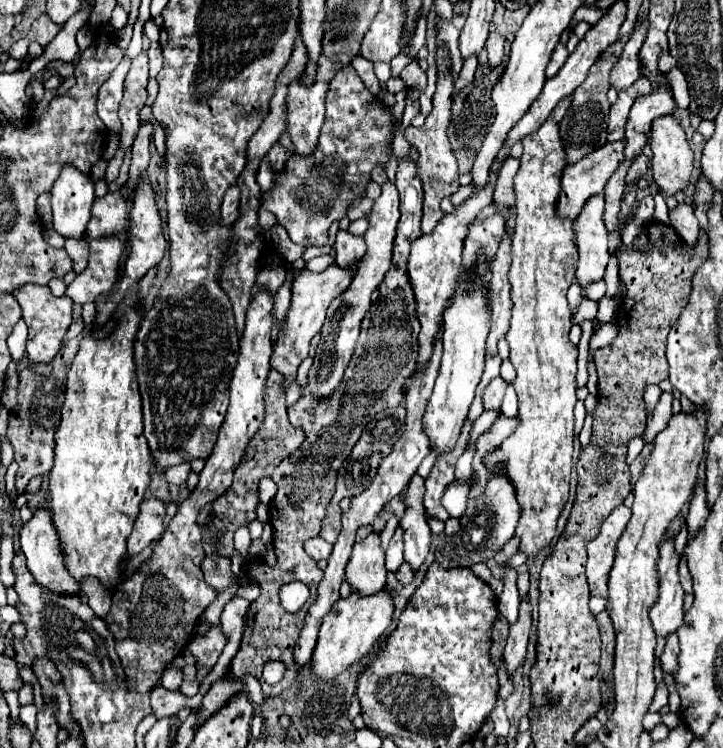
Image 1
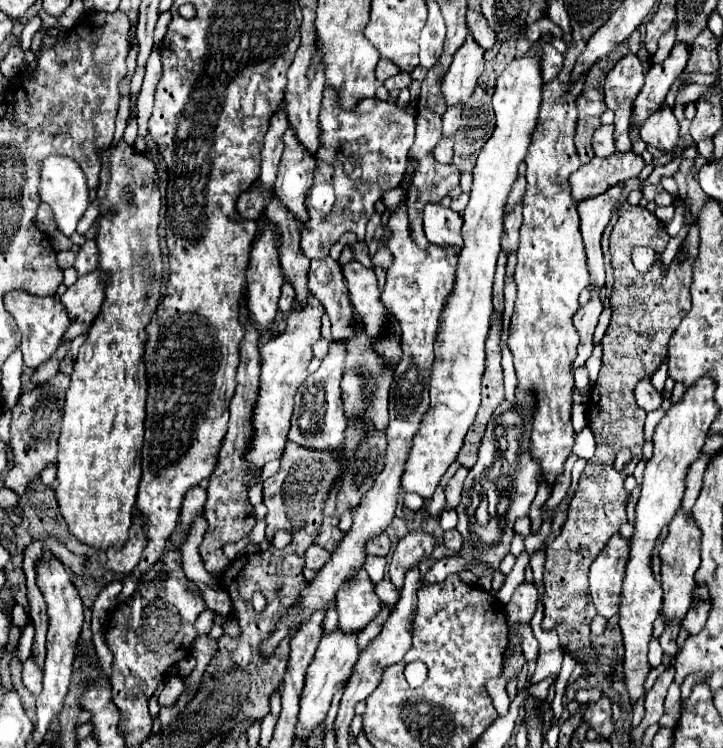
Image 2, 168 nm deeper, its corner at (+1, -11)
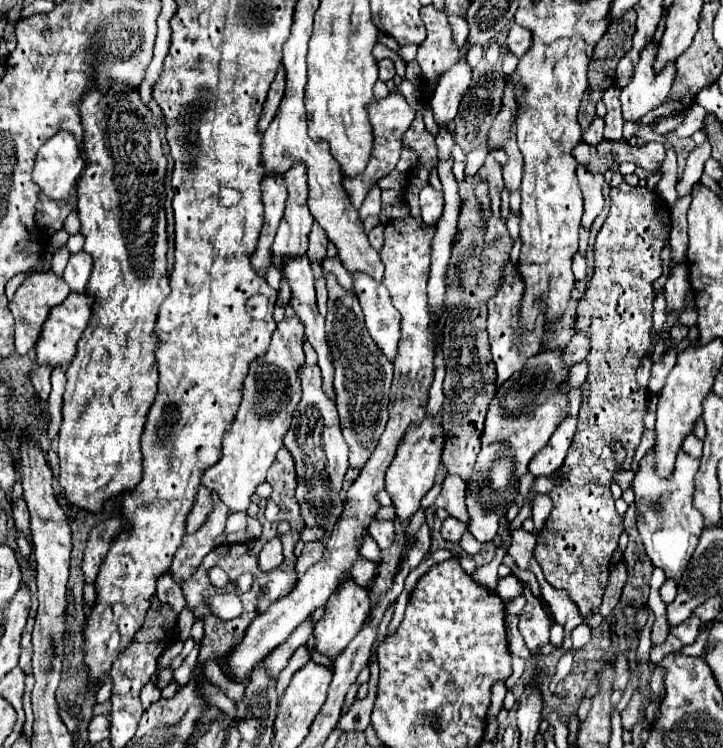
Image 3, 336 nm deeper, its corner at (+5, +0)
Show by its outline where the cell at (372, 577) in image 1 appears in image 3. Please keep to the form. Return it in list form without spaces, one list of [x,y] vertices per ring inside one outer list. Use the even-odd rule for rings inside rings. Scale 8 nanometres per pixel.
[[[346,579],[340,589],[336,589],[336,593],[332,593],[332,597],[328,599],[326,605],[326,613],[324,617],[316,623],[314,629],[314,637],[316,637],[316,645],[318,651],[330,659],[338,657],[344,649],[344,645],[348,645],[348,641],[352,641],[352,637],[360,631],[360,625],[364,625],[364,621],[368,619],[370,613],[370,595],[364,587],[356,585],[354,579]]]

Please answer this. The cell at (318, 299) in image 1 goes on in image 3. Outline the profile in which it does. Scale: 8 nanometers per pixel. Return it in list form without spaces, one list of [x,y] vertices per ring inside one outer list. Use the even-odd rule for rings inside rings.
[[[286,317],[278,323],[268,351],[250,363],[250,371],[242,385],[238,413],[230,429],[224,433],[222,459],[202,475],[202,485],[210,491],[218,491],[220,499],[230,507],[230,513],[248,509],[254,489],[266,479],[268,467],[282,449],[282,437],[288,431],[292,413],[300,401],[298,369],[304,365],[302,343],[304,323],[298,317]],[[266,401],[276,401],[276,409],[268,409],[264,405]]]

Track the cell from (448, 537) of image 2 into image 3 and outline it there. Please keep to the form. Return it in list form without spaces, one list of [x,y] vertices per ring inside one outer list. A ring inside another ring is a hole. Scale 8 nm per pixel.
[[[448,517],[448,519],[444,519],[444,523],[442,523],[442,537],[444,537],[446,541],[458,543],[460,537],[464,535],[464,531],[466,531],[466,525],[464,525],[462,521],[454,519],[454,517]]]

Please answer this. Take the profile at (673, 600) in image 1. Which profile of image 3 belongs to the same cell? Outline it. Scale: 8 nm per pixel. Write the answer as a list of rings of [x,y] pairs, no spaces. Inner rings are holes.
[[[650,449],[642,457],[640,469],[634,477],[634,493],[638,505],[638,531],[646,547],[646,555],[652,561],[652,565],[660,567],[666,573],[666,579],[672,581],[680,581],[698,545],[700,533],[704,529],[704,519],[700,517],[700,511],[692,505],[694,475],[698,465],[700,465],[698,459],[692,459],[680,451],[680,457],[676,459],[674,475],[668,481],[662,481],[662,477],[656,477],[652,469],[652,449]]]

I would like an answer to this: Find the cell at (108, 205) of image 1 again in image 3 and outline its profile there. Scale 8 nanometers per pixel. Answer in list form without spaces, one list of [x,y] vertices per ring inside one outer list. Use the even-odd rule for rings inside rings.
[[[84,251],[72,253],[68,259],[68,265],[64,269],[64,281],[70,285],[72,291],[84,291],[88,277],[92,271],[92,257]]]

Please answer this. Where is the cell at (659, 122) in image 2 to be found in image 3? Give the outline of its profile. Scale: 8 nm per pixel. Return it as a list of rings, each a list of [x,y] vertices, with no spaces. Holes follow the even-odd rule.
[[[650,43],[642,55],[638,65],[634,67],[634,75],[628,83],[628,87],[620,93],[622,103],[622,115],[626,121],[640,121],[646,113],[660,107],[666,101],[666,95],[670,93],[670,87],[674,83],[676,67],[674,63],[668,63],[660,73],[654,73],[652,61],[656,55],[656,45]]]

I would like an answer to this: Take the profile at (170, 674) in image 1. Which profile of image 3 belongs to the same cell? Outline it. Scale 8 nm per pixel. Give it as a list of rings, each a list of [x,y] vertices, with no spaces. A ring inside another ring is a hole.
[[[148,683],[144,689],[142,689],[142,705],[148,709],[148,705],[152,705],[154,701],[158,701],[160,697],[162,697],[162,693],[160,693],[160,689],[156,687],[156,685],[152,685],[152,683]]]

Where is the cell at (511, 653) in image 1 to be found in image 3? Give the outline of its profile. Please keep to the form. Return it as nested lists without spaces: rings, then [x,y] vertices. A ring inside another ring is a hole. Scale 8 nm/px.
[[[522,529],[512,531],[512,547],[508,553],[514,557],[520,569],[528,569],[528,563],[534,555],[534,547],[536,547],[536,537],[532,533],[526,533]]]

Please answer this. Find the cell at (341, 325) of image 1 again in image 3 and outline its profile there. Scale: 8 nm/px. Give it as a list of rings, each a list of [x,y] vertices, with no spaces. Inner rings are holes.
[[[304,365],[300,369],[300,381],[302,381],[302,399],[292,415],[290,431],[284,435],[284,445],[296,461],[296,471],[298,471],[296,501],[300,503],[302,519],[306,527],[324,527],[326,535],[322,543],[326,543],[342,509],[340,489],[344,473],[348,469],[348,445],[344,443],[340,433],[336,403],[322,389],[320,369],[316,365],[314,367]]]

